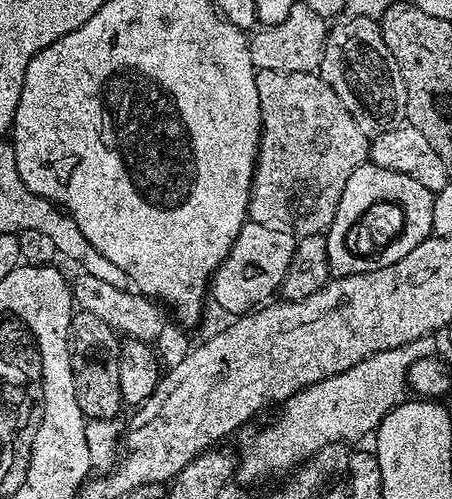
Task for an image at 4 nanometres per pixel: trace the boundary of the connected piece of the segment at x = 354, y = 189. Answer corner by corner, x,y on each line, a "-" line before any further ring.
366,162
350,174
346,181
346,190
342,190
342,202
332,219
332,225
326,229
326,254
329,255
329,270
333,277
350,274
366,274
370,270
382,270
382,266
394,266
396,258
406,258
414,246
433,235
434,194
414,182
410,174
398,174
398,170
386,170
382,166

